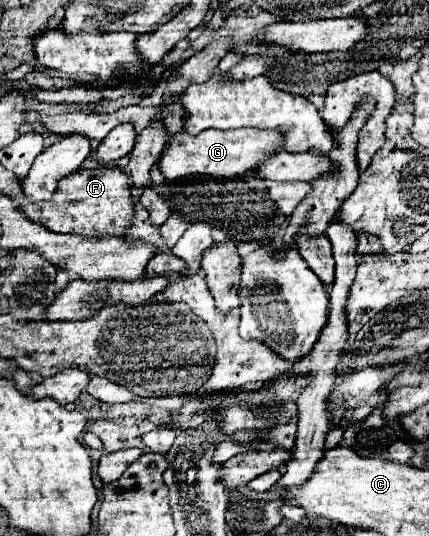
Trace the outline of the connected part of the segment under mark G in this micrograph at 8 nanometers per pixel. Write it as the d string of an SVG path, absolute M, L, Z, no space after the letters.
M234 128L234 130L202 130L198 136L188 136L186 132L170 138L168 148L160 156L160 170L166 180L180 180L190 174L208 174L216 178L244 176L254 170L254 164L266 156L266 152L282 152L284 134L278 130L258 130L258 128Z

